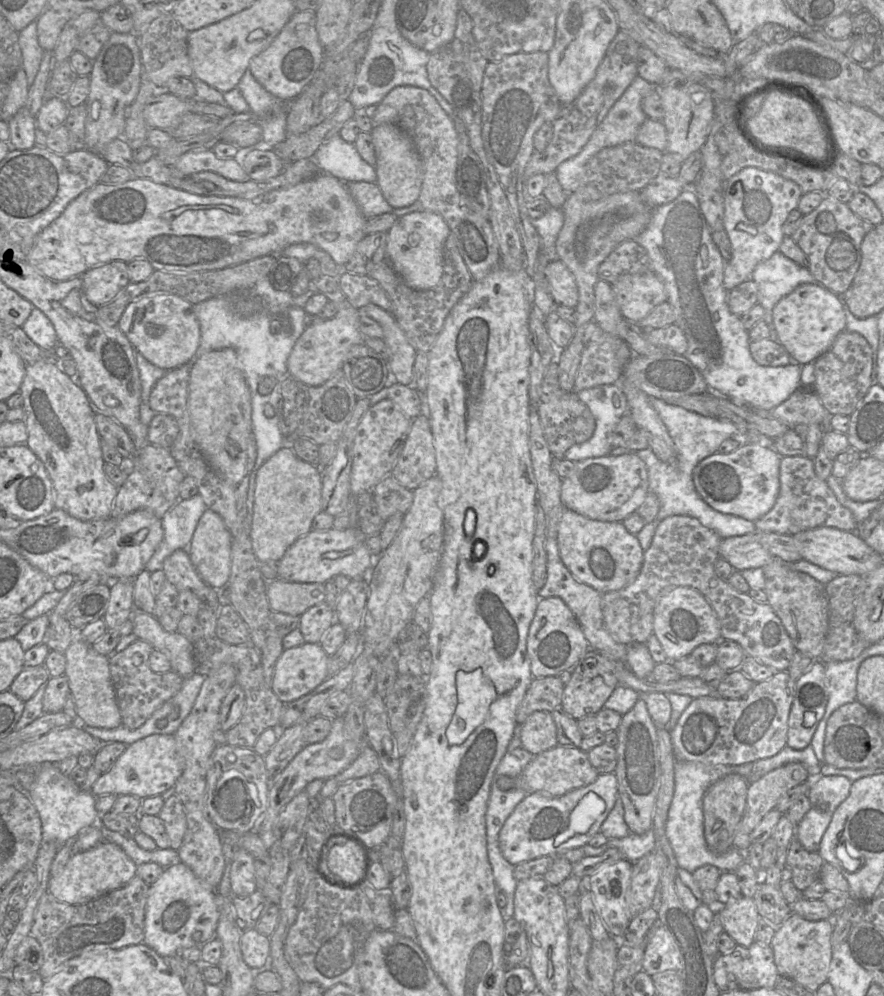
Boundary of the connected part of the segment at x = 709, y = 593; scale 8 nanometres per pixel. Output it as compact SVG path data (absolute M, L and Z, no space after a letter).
M673 515L663 519L655 530L650 547L644 551L643 564L637 577L622 589L602 595L601 610L607 631L615 641L621 644L646 644L653 633L654 609L660 594L672 587L691 587L698 590L715 611L720 623L721 639L737 642L747 656L751 656L777 671L787 671L796 649L773 608L768 603L756 602L748 593L737 591L716 574L715 563L720 558L721 541L722 538L716 532L703 526L696 518Z

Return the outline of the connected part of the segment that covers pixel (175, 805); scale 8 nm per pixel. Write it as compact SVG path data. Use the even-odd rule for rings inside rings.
M172 795L165 800L158 816L164 823L170 840L170 848L178 850L187 828L186 814L180 798Z

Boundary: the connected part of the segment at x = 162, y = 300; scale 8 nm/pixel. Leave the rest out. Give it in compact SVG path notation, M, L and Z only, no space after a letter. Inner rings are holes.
M157 293L131 302L125 308L118 328L132 346L150 363L165 370L188 365L196 358L201 338L193 305L170 293Z

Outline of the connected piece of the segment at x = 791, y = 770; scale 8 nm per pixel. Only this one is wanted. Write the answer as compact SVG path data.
M792 762L749 782L744 814L735 829L732 847L747 850L750 835L762 818L776 807L785 792L805 782L809 776L802 763Z

